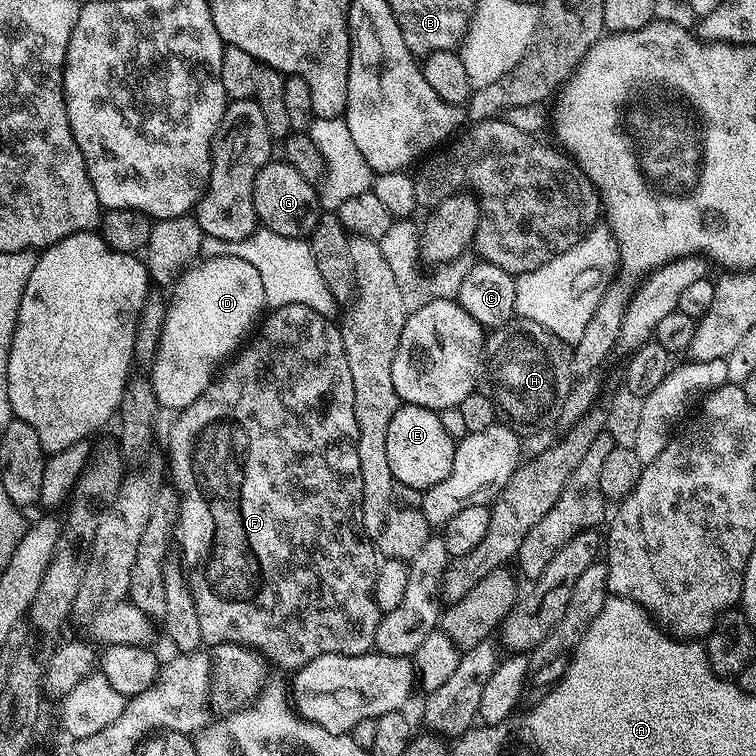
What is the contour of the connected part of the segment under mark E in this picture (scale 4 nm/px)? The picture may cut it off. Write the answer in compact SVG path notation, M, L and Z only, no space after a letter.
M401 403L394 418L390 418L390 426L386 429L386 459L390 462L390 474L397 485L423 490L442 482L452 472L455 449L456 441L450 434L446 434L438 412L432 412L422 406Z

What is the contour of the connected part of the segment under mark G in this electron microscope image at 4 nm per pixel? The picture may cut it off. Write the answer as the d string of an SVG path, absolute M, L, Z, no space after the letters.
M273 158L269 160L262 170L254 178L254 210L257 221L263 227L273 231L274 234L285 235L286 238L301 239L311 237L314 226L318 226L322 209L320 206L320 193L317 185L313 181L302 178L294 166L290 166L283 158Z

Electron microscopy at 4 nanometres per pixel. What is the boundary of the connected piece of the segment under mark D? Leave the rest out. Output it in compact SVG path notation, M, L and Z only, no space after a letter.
M242 258L201 259L180 274L174 290L176 297L167 301L156 363L150 368L156 401L164 410L179 410L198 399L225 361L245 343L244 335L266 308L258 270Z

